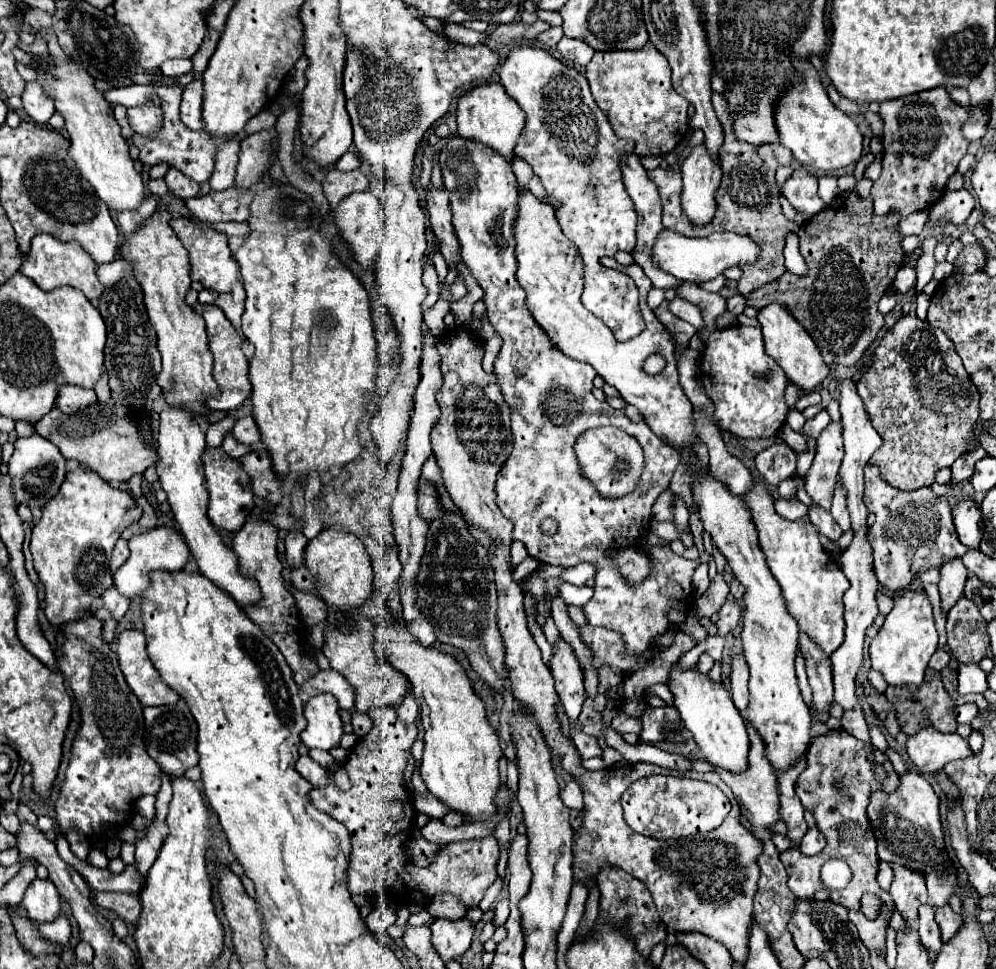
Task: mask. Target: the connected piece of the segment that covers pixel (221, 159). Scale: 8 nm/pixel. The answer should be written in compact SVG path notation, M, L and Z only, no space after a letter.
M229 138L221 142L215 156L215 170L209 180L211 190L225 190L233 184L235 168L237 168L237 154L239 154L239 140L241 138Z

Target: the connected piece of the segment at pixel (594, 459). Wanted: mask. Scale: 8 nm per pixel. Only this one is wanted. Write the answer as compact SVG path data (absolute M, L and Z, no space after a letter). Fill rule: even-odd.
M613 426L597 427L587 430L579 436L575 444L575 454L579 458L579 464L585 472L585 476L597 486L597 490L605 498L619 498L623 494L629 494L635 488L635 480L641 474L643 468L643 454L641 446L627 433ZM625 462L625 472L617 470L617 464Z

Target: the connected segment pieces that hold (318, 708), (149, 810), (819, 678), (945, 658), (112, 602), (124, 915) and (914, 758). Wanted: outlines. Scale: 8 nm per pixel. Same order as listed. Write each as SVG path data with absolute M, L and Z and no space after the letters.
M317 694L305 704L307 728L301 732L301 740L307 748L331 750L339 746L343 736L339 706L333 694Z
M145 795L140 797L135 802L136 812L148 819L155 817L155 796Z
M799 632L799 650L805 658L805 670L809 684L813 688L813 702L819 712L829 712L829 702L833 702L833 670L829 656L819 650L805 632Z
M939 650L939 652L935 652L935 654L931 656L931 660L929 660L929 668L941 672L941 670L947 666L947 662L949 662L949 654L943 652L943 650Z
M107 588L103 594L103 604L113 612L115 620L121 620L129 608L129 598L125 598L117 588Z
M95 892L95 904L101 910L109 910L117 914L127 924L135 924L141 914L139 894L127 894L127 892Z
M921 728L907 738L905 746L911 762L923 774L939 772L947 762L971 756L969 744L959 734L943 734L935 728Z

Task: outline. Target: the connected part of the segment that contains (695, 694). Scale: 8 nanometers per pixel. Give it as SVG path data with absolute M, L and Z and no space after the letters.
M679 664L671 666L667 686L673 694L673 706L677 708L685 730L693 734L693 740L701 748L705 760L725 770L745 770L749 754L747 726L741 712L733 706L725 686L721 682L713 682L709 676L703 676L697 668L683 670Z

